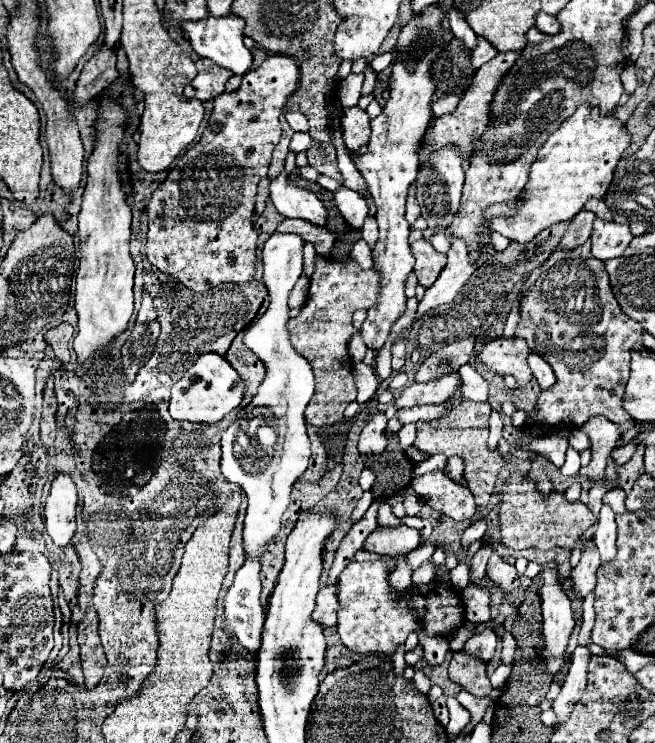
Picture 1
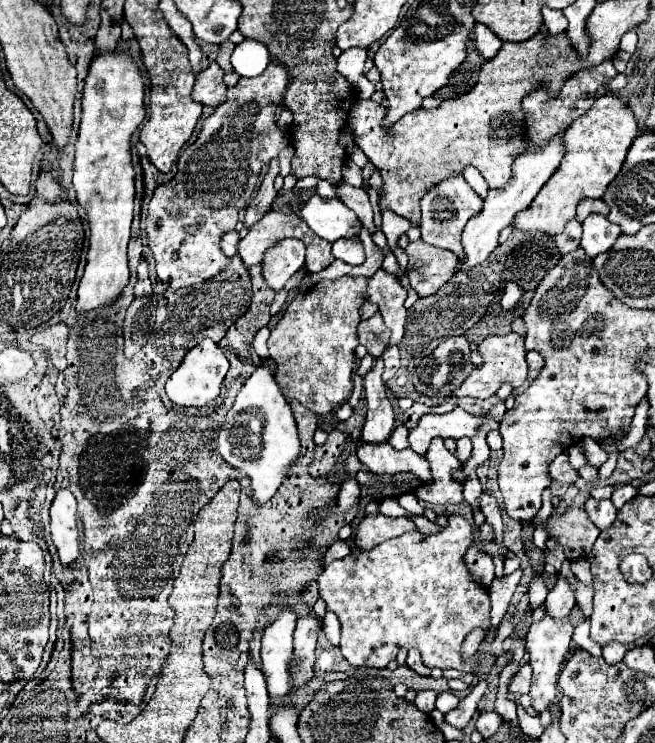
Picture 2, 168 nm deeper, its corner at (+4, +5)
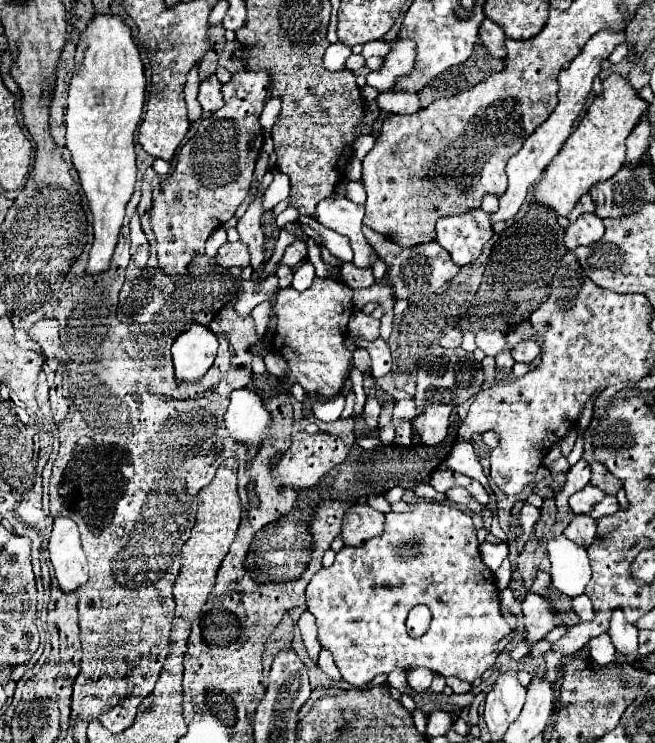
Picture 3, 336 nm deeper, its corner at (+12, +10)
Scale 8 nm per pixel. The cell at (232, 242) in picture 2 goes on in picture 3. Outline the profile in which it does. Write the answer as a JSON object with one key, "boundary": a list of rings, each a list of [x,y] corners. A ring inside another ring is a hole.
{"boundary":[[[216,228],[216,230],[210,234],[208,242],[206,242],[206,250],[204,250],[204,254],[212,258],[224,242],[226,242],[226,230],[224,230],[224,228]]]}

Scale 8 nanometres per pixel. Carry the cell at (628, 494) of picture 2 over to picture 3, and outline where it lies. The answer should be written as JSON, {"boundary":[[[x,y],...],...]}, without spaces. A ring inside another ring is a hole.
{"boundary":[[[604,496],[604,500],[602,500],[600,504],[596,504],[596,506],[588,512],[588,516],[592,516],[594,520],[600,520],[600,518],[604,518],[604,516],[616,514],[618,508],[620,508],[620,506],[618,506],[616,496]]]}

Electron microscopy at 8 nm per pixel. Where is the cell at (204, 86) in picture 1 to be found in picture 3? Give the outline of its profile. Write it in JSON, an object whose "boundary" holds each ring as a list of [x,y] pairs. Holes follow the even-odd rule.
{"boundary":[[[210,76],[206,78],[204,82],[200,82],[200,94],[198,94],[198,100],[202,104],[202,108],[206,112],[216,112],[222,108],[222,92],[220,92],[222,84],[218,82],[216,76]]]}

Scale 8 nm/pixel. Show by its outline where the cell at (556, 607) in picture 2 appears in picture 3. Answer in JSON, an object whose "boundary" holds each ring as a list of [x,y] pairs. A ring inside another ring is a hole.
{"boundary":[[[530,592],[522,602],[522,622],[526,628],[524,640],[528,644],[536,644],[546,638],[546,634],[554,628],[552,612],[548,610],[548,600]]]}

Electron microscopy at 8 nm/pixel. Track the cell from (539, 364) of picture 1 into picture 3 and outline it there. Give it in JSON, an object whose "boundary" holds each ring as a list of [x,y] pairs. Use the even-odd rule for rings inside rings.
{"boundary":[[[520,342],[512,350],[512,356],[516,362],[532,362],[534,358],[540,356],[540,346],[536,342]]]}

